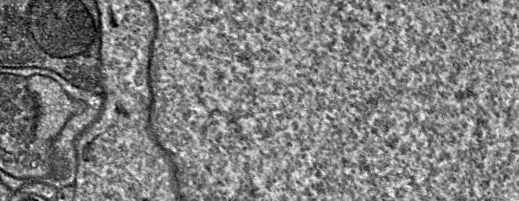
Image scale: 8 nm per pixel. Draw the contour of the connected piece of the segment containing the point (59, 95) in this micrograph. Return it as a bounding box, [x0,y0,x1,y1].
[27,76,86,143]

